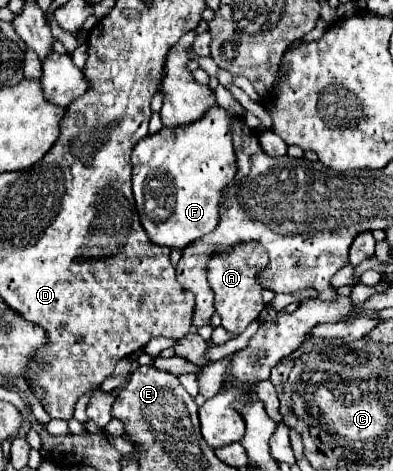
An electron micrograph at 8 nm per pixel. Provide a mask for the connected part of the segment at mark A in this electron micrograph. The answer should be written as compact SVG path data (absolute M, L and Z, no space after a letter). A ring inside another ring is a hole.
M251 244L251 246L237 246L229 252L217 252L213 260L209 260L209 286L215 292L215 312L221 316L221 326L229 334L241 334L255 318L259 318L259 312L265 308L265 302L261 298L261 284L257 284L257 272L265 268L269 262L269 256L263 246Z

